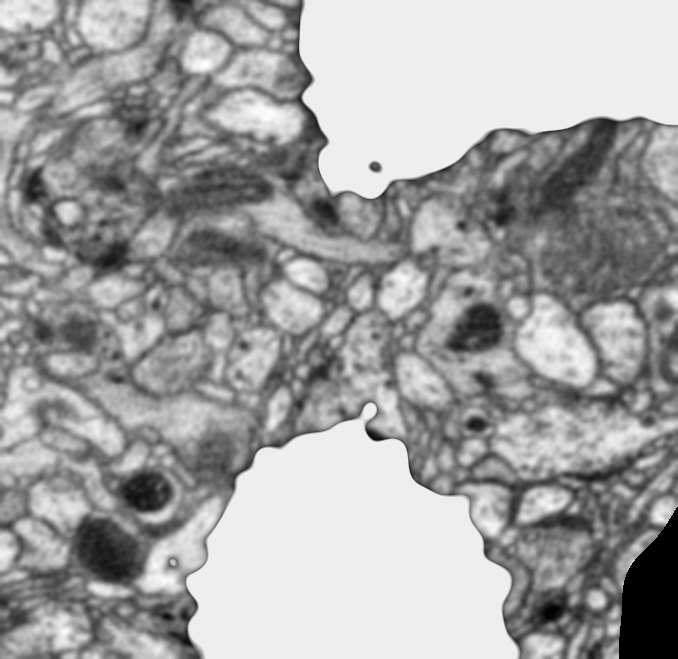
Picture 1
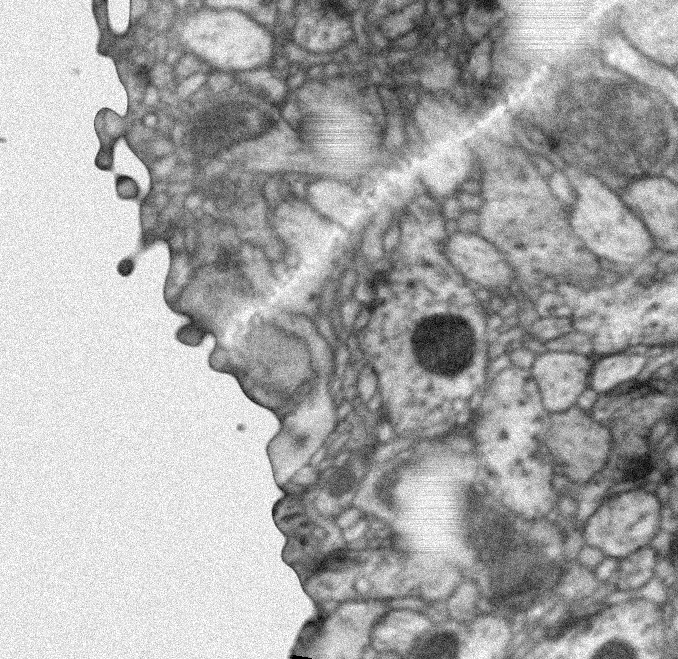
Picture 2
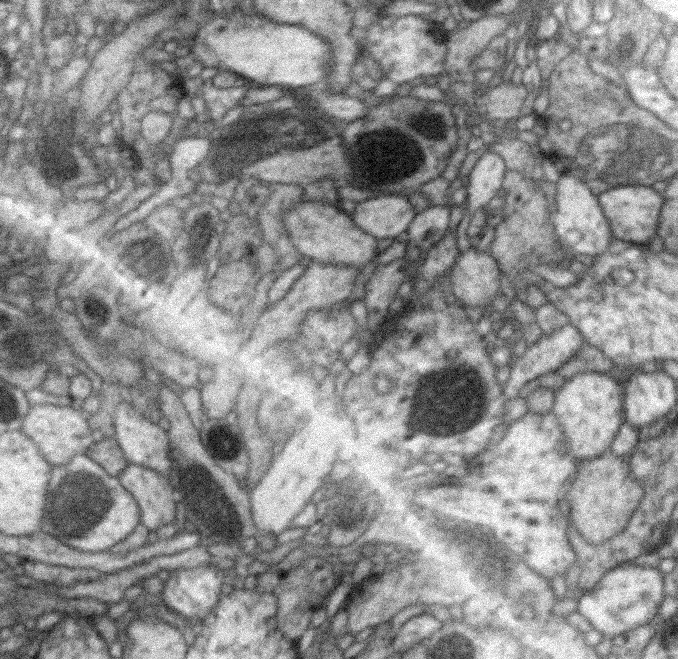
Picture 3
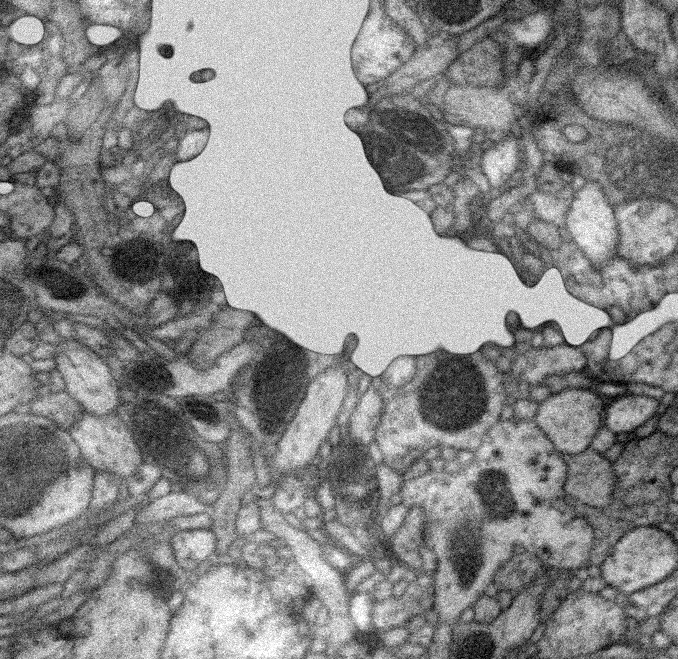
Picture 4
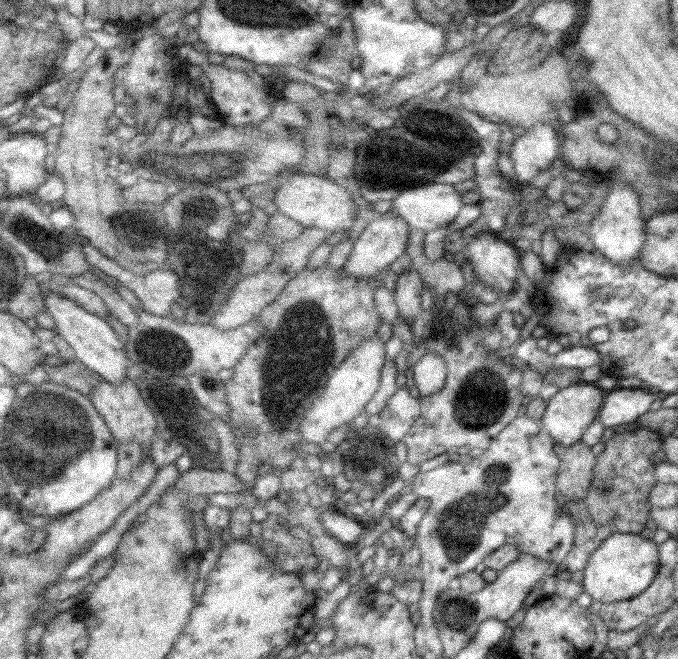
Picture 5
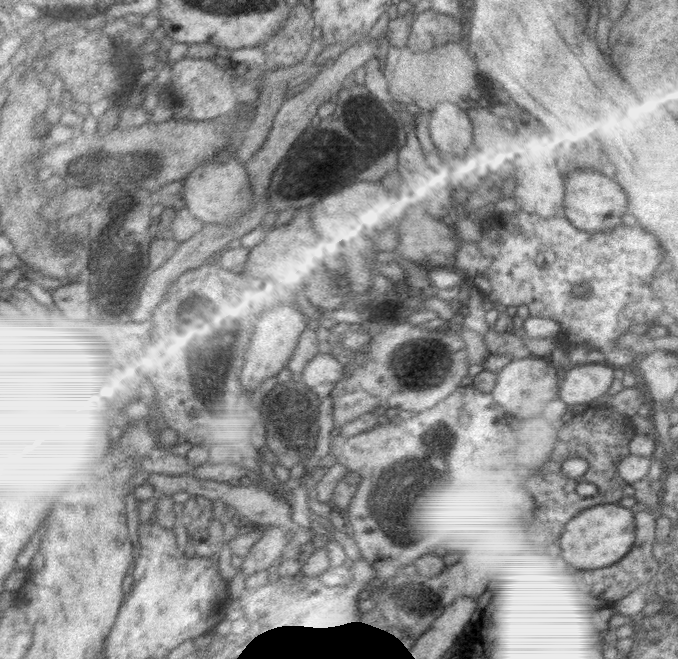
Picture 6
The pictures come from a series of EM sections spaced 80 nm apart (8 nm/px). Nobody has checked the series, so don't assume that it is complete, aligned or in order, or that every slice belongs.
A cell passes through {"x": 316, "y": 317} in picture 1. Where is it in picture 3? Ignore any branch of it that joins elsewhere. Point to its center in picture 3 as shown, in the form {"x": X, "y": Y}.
{"x": 326, "y": 234}

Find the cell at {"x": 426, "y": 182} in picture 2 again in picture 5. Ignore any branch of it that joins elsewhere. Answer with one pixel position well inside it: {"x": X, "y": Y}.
{"x": 532, "y": 153}

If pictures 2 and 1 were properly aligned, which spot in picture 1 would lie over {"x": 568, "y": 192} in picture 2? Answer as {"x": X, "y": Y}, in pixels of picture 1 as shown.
{"x": 517, "y": 308}

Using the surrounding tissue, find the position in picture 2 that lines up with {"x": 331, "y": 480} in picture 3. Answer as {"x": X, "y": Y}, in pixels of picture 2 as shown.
{"x": 331, "y": 439}

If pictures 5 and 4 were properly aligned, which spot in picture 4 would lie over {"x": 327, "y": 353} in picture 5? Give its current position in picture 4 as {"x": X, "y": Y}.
{"x": 303, "y": 366}

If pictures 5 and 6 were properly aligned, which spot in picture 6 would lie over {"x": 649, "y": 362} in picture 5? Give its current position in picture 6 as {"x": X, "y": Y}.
{"x": 601, "y": 334}

